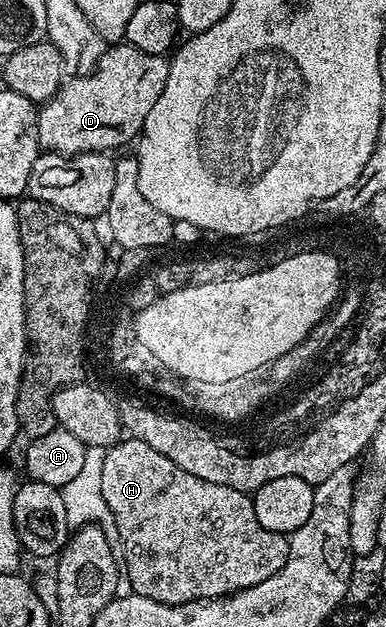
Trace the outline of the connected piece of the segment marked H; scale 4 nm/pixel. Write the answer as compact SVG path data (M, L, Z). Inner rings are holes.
M132 438L118 440L105 453L101 481L103 482L103 498L115 518L117 540L119 545L121 544L122 553L120 552L120 555L123 557L123 576L124 579L125 576L129 579L129 584L133 587L130 589L136 595L146 596L155 602L163 602L164 604L213 600L216 596L231 596L234 592L241 592L245 588L250 588L271 578L271 574L278 572L287 562L289 536L280 532L268 532L259 522L259 518L255 518L255 506L246 493L227 486L215 486L215 482L203 482L203 478L195 478L195 474L187 474L187 470L175 466L175 462L171 462L171 458L163 458L163 454L159 454L159 450L151 450L151 446L147 446L147 442L139 442Z

